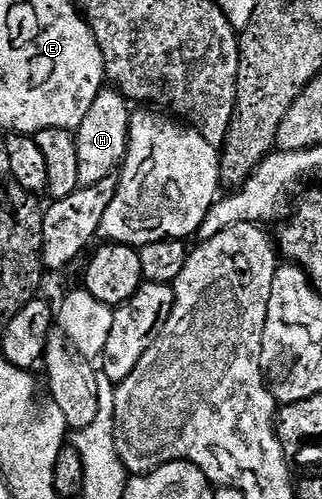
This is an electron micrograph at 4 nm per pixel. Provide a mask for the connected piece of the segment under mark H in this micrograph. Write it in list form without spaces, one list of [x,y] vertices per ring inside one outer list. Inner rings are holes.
[[[115,87],[101,89],[94,103],[90,103],[86,119],[82,119],[82,123],[74,130],[78,147],[78,179],[81,186],[102,183],[102,179],[113,176],[123,166],[124,156],[128,153],[128,128],[131,118],[128,98]]]

